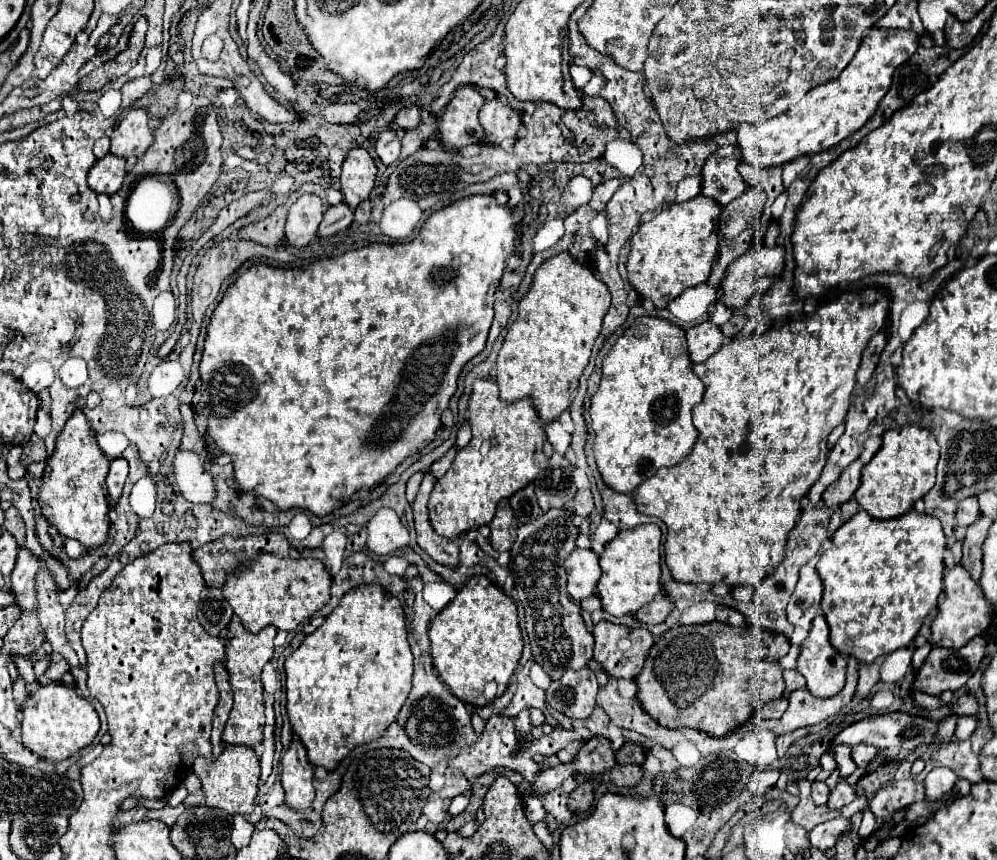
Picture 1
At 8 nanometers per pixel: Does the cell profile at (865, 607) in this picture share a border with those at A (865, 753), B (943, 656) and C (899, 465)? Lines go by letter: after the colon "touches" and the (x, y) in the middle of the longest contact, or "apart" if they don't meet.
A: apart
B: apart
C: touches (884, 518)

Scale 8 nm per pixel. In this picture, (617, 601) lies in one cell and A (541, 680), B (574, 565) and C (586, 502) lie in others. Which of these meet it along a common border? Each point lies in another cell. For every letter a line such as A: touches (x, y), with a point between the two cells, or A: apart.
A: apart
B: touches (600, 574)
C: apart

